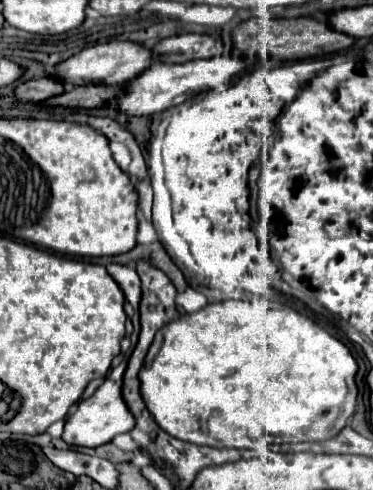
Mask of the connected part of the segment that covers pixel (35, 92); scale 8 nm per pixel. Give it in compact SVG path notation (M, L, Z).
M44 76L38 80L30 80L16 88L18 100L30 100L30 102L42 102L42 100L60 96L62 92L64 92L64 84L56 76Z

